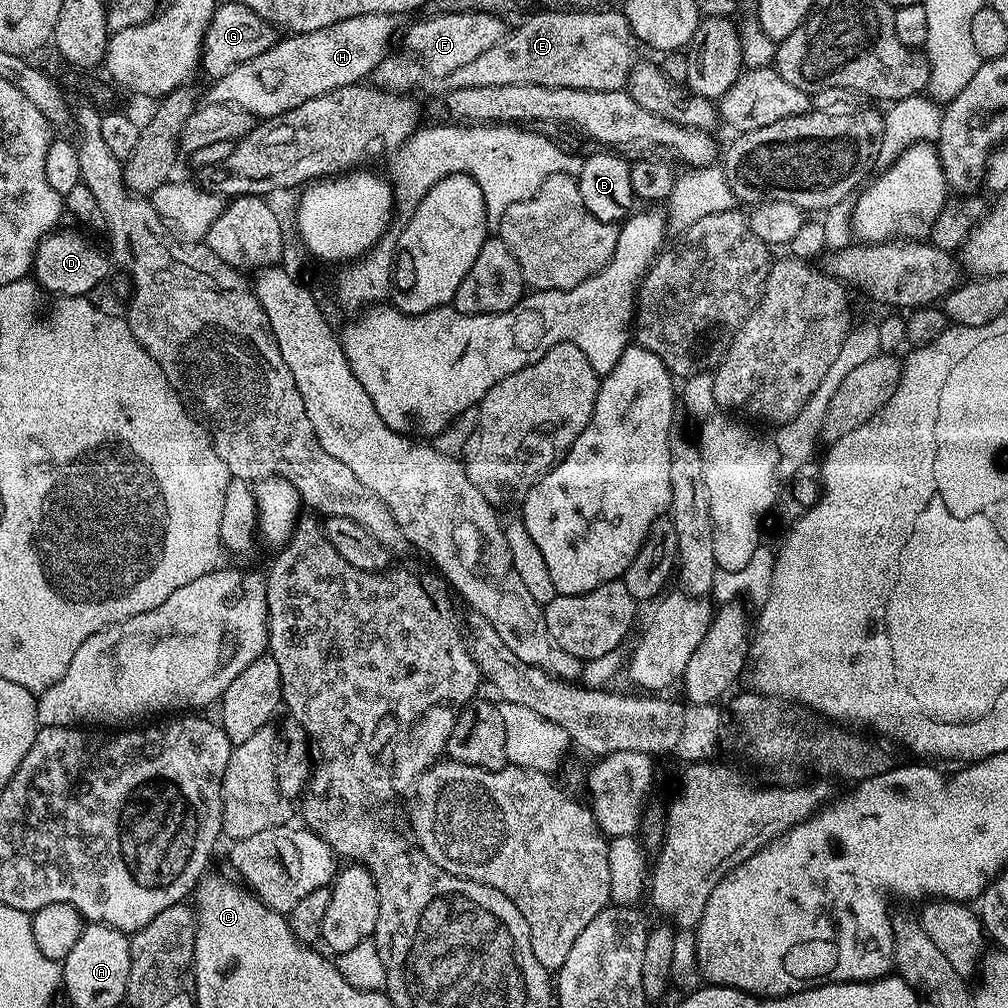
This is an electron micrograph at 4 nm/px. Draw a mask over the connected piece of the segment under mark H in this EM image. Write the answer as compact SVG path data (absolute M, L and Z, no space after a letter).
M362 14L354 18L346 18L334 22L334 26L326 26L313 32L298 32L277 39L258 58L250 58L250 62L242 62L234 66L234 70L225 76L215 77L212 89L206 96L207 103L229 104L235 108L246 110L254 118L271 118L286 114L286 110L294 110L294 106L302 106L302 102L310 102L310 98L318 98L327 92L338 90L339 87L359 84L365 78L371 77L376 69L389 55L392 39L397 39L397 17L390 14Z

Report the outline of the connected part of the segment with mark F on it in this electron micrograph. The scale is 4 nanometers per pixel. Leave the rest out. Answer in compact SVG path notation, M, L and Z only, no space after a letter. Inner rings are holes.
M483 10L455 11L428 16L402 32L402 40L404 36L404 44L408 47L405 49L437 78L449 76L454 70L458 70L458 66L466 66L466 62L474 62L478 54L486 54L486 50L490 50L506 35L506 27L499 20L499 15Z

